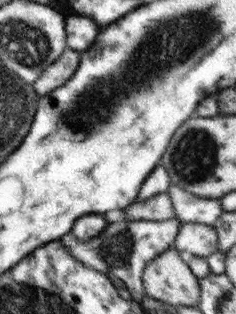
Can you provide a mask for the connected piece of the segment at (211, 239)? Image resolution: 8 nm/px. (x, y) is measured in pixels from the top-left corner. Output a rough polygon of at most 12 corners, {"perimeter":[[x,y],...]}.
{"perimeter":[[182,223],[173,248],[209,257],[218,249],[216,228]]}

